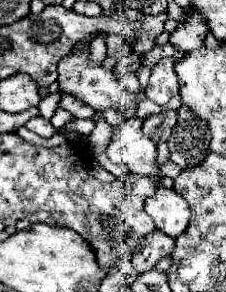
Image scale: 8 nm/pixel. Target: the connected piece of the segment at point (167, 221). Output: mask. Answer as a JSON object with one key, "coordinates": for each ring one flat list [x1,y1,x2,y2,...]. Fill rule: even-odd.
{"coordinates":[[159,186,159,190,145,200,145,212,153,218,155,226,171,238,181,236,189,226,189,204,173,188]]}

